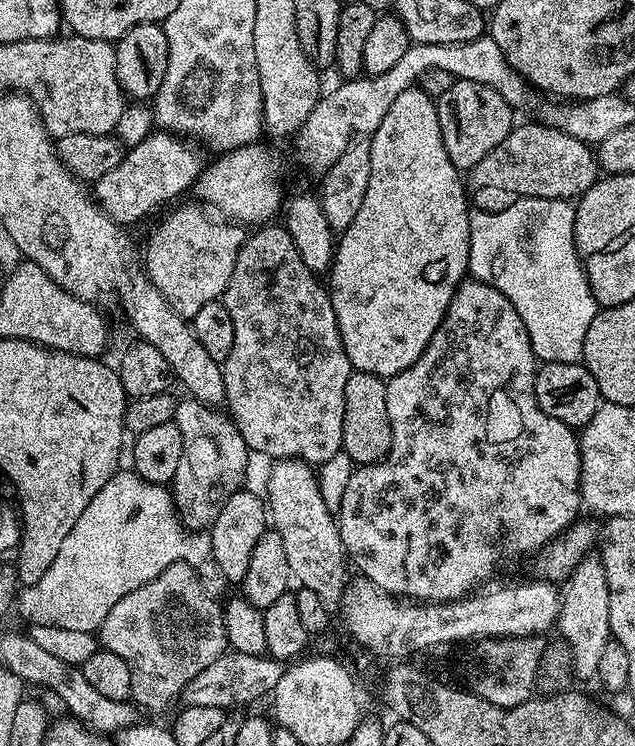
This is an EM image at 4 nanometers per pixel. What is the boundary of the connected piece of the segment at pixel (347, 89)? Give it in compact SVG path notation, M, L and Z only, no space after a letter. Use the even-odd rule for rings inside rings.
M491 34L474 38L461 44L414 44L409 43L406 54L386 74L377 76L361 75L355 80L344 80L337 88L332 88L321 95L320 101L310 110L310 118L302 125L294 137L294 143L300 149L296 156L300 164L308 172L323 174L328 171L338 158L354 141L371 137L382 118L386 118L386 110L394 103L394 98L402 94L402 90L413 87L426 70L437 68L446 70L458 80L482 82L482 86L490 86L490 90L498 90L502 98L512 105L513 109L520 107L528 100L529 85L506 62L506 54L502 54L498 42L494 42Z

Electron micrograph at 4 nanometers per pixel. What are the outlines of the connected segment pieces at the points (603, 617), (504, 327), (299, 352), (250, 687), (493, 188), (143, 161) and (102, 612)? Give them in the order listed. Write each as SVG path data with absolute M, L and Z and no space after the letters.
M589 554L578 562L562 588L559 639L564 640L573 656L573 670L577 677L592 680L598 674L598 662L609 640L612 639L610 626L610 594L606 582L604 561L599 555Z
M473 278L465 279L450 302L444 321L440 323L438 330L434 330L434 338L430 338L422 358L418 358L414 366L402 370L402 374L391 377L386 383L386 414L390 414L392 431L392 445L387 461L353 467L350 482L342 494L338 509L341 542L351 567L356 567L363 579L374 582L374 586L378 586L389 596L407 598L412 602L446 604L462 600L475 593L483 580L490 579L503 560L512 560L515 556L531 557L577 523L576 511L581 511L582 508L580 441L574 429L550 418L550 414L546 414L538 406L534 394L537 367L538 361L530 346L530 334L526 334L526 326L522 326L522 318L518 318L518 310L510 306L510 300L489 284Z
M260 226L256 232L247 237L238 250L238 262L234 262L234 274L230 274L230 282L226 286L222 303L230 310L230 318L234 318L234 350L230 350L230 358L222 362L225 380L225 401L227 415L232 417L236 428L242 434L246 446L253 453L261 452L264 456L272 456L273 461L284 459L300 459L306 463L319 466L342 451L342 418L346 414L346 382L350 382L353 366L350 358L346 358L346 350L342 346L342 338L338 330L338 322L334 318L332 297L321 277L302 262L302 254L298 254L298 246L294 246L294 238L290 238L287 228L283 226Z
M229 650L220 655L217 661L206 666L197 678L184 687L180 700L185 707L194 705L230 710L233 709L230 708L232 706L240 706L273 693L288 667L287 661L274 659L267 654L258 656Z
M539 122L533 124L517 123L510 134L506 134L506 138L502 138L502 142L498 142L498 146L494 146L494 150L490 150L490 154L486 154L486 158L482 158L482 162L478 162L478 166L474 166L466 176L466 191L470 197L470 204L473 209L482 212L497 212L506 206L510 206L516 200L533 200L534 198L542 198L543 200L566 200L575 201L586 190L590 190L590 186L594 186L598 177L601 175L600 165L596 162L596 153L593 145L586 142L578 142L578 138L570 138L570 134L566 134L557 128L551 128Z
M156 130L145 140L138 142L138 146L127 149L122 162L118 166L114 166L114 170L110 170L110 174L102 174L102 178L98 178L94 182L94 195L104 213L114 222L125 226L133 226L132 224L138 223L139 220L146 219L151 212L158 211L163 204L169 203L168 205L171 205L173 202L179 201L181 199L179 196L187 188L189 191L195 185L196 179L199 178L202 171L200 156L191 146L193 147L187 139L171 132Z
M135 470L124 471L116 471L110 482L106 482L106 486L90 498L90 506L82 510L78 522L74 522L74 530L66 534L50 570L46 570L36 584L25 584L19 589L14 604L20 607L20 616L28 620L29 625L41 624L95 633L106 614L110 614L110 606L114 606L114 602L126 598L130 590L138 590L138 586L146 586L146 582L158 578L166 566L181 562L200 566L203 560L211 557L211 539L204 534L190 534L178 515L171 491L165 485L146 482Z

